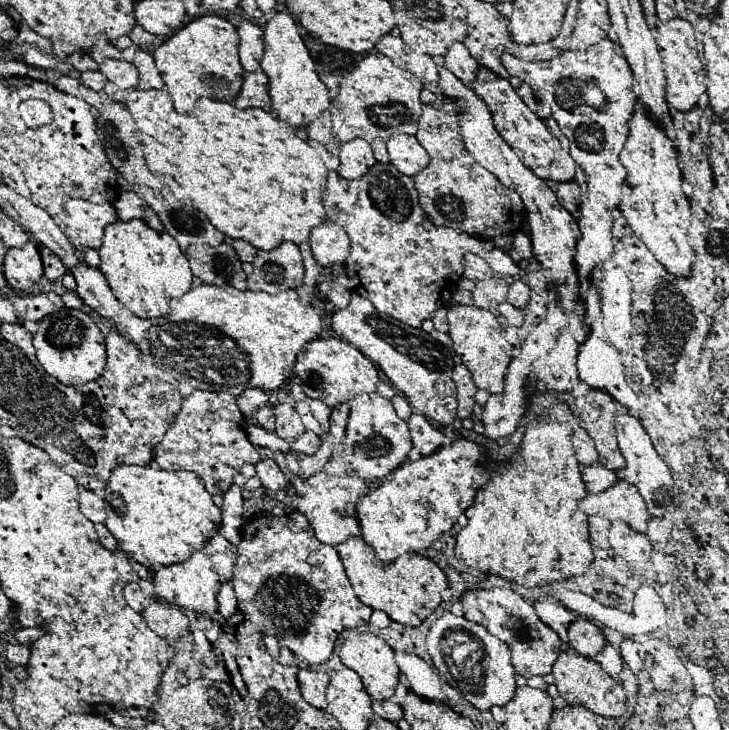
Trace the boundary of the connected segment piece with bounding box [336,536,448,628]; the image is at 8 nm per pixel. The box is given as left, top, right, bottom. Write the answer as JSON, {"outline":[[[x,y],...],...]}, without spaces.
{"outline":[[[352,536],[336,546],[340,560],[346,568],[346,576],[360,602],[372,610],[384,612],[392,622],[404,626],[420,626],[442,602],[442,590],[448,588],[446,574],[434,560],[418,552],[406,552],[392,562],[382,562],[374,556],[372,548],[362,536]]]}

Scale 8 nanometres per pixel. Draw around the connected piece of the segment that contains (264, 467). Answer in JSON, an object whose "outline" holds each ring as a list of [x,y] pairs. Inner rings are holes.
{"outline":[[[262,458],[262,460],[256,464],[256,476],[258,476],[258,480],[262,482],[262,486],[268,488],[268,490],[280,490],[280,488],[284,488],[286,482],[288,482],[286,472],[282,472],[282,470],[276,466],[276,460],[272,460],[272,458]]]}

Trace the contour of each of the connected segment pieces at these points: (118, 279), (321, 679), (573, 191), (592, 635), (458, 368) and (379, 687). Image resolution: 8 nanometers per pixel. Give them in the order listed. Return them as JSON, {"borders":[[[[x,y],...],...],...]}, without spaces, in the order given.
{"borders":[[[[116,220],[104,230],[104,246],[100,250],[100,272],[108,280],[116,300],[140,318],[168,316],[166,302],[184,296],[192,288],[192,270],[176,240],[154,230],[146,220]]],[[[300,668],[298,670],[298,682],[300,682],[300,690],[302,696],[306,698],[306,702],[314,708],[324,708],[326,706],[326,686],[328,686],[328,674],[326,672],[318,672],[318,670],[308,670],[308,668]]],[[[562,182],[556,194],[562,208],[566,208],[570,214],[574,214],[580,208],[580,186],[576,182]]],[[[578,618],[570,628],[570,644],[584,656],[596,656],[606,646],[606,636],[588,618]]],[[[462,364],[454,366],[452,380],[454,380],[454,398],[458,402],[458,416],[466,418],[466,416],[470,416],[472,406],[476,404],[474,402],[474,394],[476,394],[478,388],[472,384],[470,372]]],[[[348,632],[344,636],[342,648],[340,648],[340,662],[360,676],[360,680],[368,688],[368,696],[372,700],[388,700],[394,694],[394,690],[398,686],[400,670],[398,670],[394,652],[378,636],[364,634],[364,632]]]]}

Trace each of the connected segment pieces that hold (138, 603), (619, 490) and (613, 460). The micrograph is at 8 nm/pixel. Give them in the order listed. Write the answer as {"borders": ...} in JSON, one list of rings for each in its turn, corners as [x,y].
{"borders":[[[[126,584],[126,586],[122,588],[122,594],[124,594],[124,602],[126,602],[132,610],[136,610],[136,612],[142,610],[142,606],[144,606],[144,594],[142,594],[142,590],[140,590],[136,584]]],[[[618,480],[616,486],[600,496],[586,496],[580,500],[580,510],[584,510],[588,516],[600,516],[608,522],[622,520],[642,534],[648,530],[648,520],[652,518],[642,502],[640,492],[624,480]]],[[[588,392],[586,398],[576,400],[576,406],[580,410],[580,426],[590,434],[596,444],[598,462],[604,468],[618,472],[622,468],[622,456],[618,452],[614,428],[608,418],[614,416],[612,400],[602,392]]]]}

